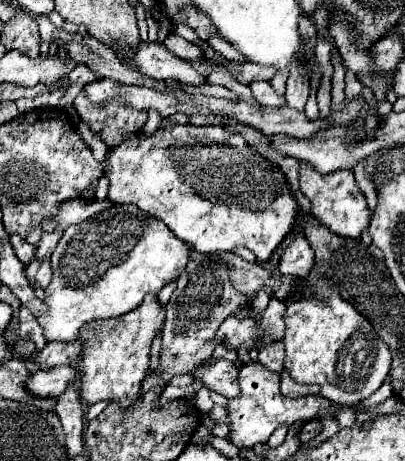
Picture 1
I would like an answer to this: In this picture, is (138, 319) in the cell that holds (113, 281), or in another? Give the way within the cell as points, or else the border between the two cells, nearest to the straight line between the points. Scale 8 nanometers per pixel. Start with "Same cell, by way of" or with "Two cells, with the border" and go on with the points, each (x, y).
Two cells, with the border (79, 340), (80, 329), (87, 322), (121, 317), (139, 307), (145, 296), (157, 295)

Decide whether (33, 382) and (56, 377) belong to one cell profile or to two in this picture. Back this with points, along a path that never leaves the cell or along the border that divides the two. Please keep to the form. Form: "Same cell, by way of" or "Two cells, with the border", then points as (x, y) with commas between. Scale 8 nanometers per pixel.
Same cell, by way of (44, 380)

